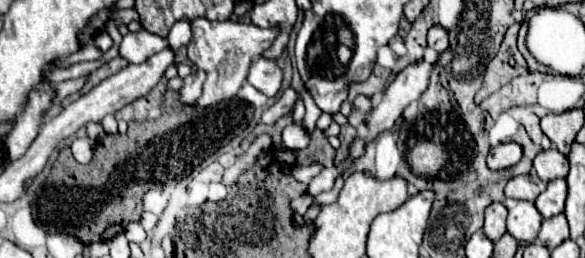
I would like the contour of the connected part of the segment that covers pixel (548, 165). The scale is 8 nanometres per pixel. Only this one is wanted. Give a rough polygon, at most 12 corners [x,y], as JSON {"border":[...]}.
{"border":[[552,147],[534,169],[544,183],[568,175],[568,159]]}

